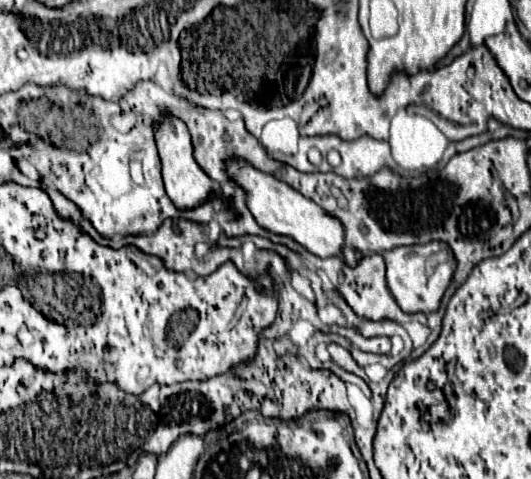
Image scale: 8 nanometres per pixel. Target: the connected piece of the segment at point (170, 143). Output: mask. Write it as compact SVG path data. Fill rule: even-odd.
M167 115L157 125L157 149L159 149L159 157L161 157L161 165L163 165L165 189L167 189L169 199L173 201L173 205L181 211L187 211L187 209L195 209L201 203L209 201L209 195L213 193L213 181L195 161L191 135L187 131L187 125L181 119Z

